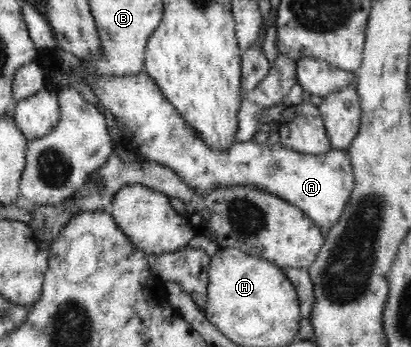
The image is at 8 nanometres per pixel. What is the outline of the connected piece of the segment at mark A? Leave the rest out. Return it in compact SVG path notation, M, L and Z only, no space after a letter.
M144 70L135 75L128 76L97 76L92 74L86 78L87 83L91 86L95 96L97 96L110 109L115 116L116 121L124 124L129 131L127 144L133 147L137 152L148 158L150 161L158 162L176 171L180 178L184 179L190 187L194 187L194 191L202 193L211 193L217 186L236 186L236 185L252 185L258 189L264 189L274 195L289 202L292 206L296 206L303 210L306 216L312 219L324 230L330 230L336 226L354 186L354 173L350 155L345 149L332 149L326 154L302 154L296 150L290 150L281 144L274 146L264 146L259 142L244 141L230 145L227 149L212 149L210 145L206 145L202 138L194 136L190 138L192 142L182 145L182 136L186 136L186 132L190 132L191 127L188 126L174 105L164 97L164 93L160 92L156 81Z

